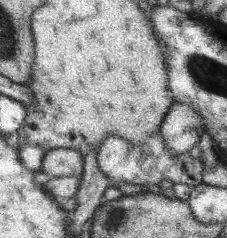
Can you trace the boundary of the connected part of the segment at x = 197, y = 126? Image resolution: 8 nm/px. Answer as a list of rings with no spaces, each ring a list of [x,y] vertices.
[[[174,101],[158,131],[163,136],[166,148],[173,156],[179,156],[181,153],[188,153],[199,143],[201,135],[206,131],[206,125],[195,108],[189,107],[187,103]]]

